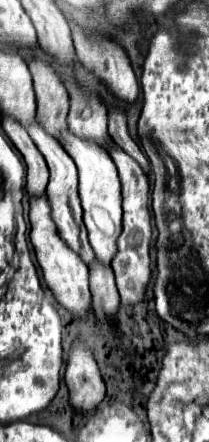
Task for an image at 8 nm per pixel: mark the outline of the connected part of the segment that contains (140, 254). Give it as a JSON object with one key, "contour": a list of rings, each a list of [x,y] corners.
{"contour":[[[112,139],[108,141],[108,147],[110,147],[110,157],[118,167],[118,175],[122,181],[122,209],[124,209],[122,233],[116,241],[116,255],[112,259],[112,269],[116,275],[116,287],[120,291],[122,303],[128,305],[128,303],[136,303],[144,297],[144,289],[146,289],[146,283],[152,273],[152,267],[150,267],[152,225],[150,225],[150,211],[148,211],[150,183],[148,183],[144,169],[136,161],[132,161],[132,157],[122,147],[118,147]]]}

